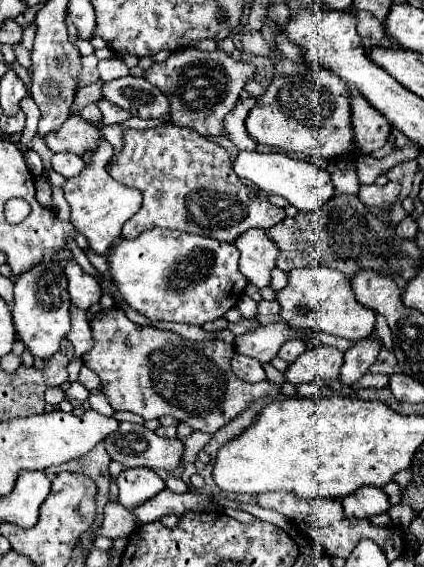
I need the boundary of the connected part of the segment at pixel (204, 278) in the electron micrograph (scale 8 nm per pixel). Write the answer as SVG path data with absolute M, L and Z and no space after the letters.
M151 229L151 231L143 231L135 239L123 239L113 249L107 263L123 299L135 311L143 313L149 319L203 325L207 321L215 321L223 317L225 311L235 307L237 301L241 299L241 293L247 287L247 279L239 273L237 259L239 259L239 253L235 251L233 243L219 243L215 239L207 239L191 233Z

